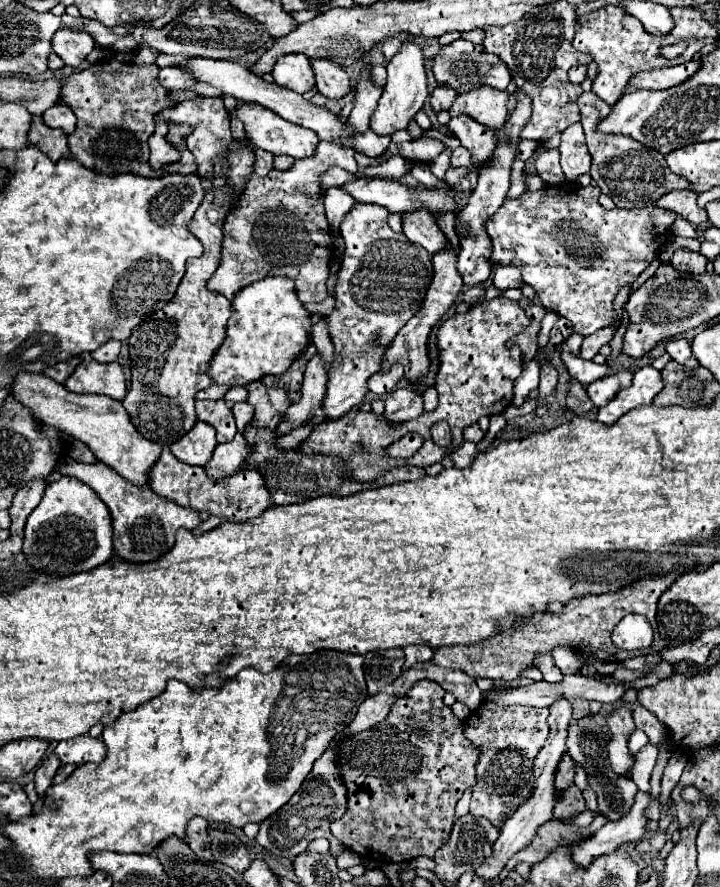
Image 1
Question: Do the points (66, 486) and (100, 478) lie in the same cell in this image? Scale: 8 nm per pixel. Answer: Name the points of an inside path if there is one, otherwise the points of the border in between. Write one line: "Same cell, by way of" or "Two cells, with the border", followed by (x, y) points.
Two cells, with the border (63, 476), (74, 477), (79, 481), (85, 482), (109, 509), (112, 519), (114, 556)

